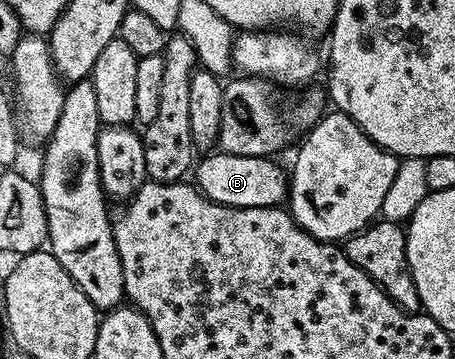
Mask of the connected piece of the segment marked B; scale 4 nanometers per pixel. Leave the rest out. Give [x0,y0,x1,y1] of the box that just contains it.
[193,151,289,208]

